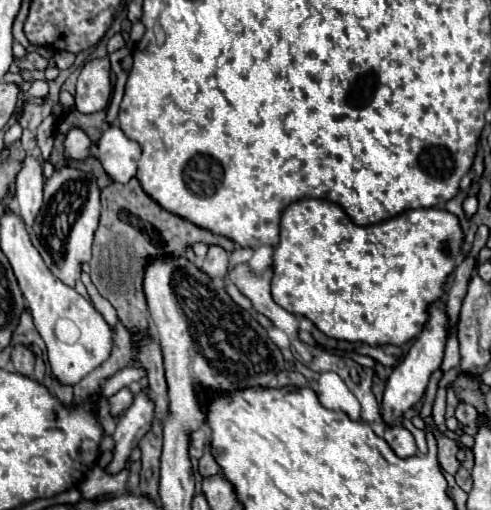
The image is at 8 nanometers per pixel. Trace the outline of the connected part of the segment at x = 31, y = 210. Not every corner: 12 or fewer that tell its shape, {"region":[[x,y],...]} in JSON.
{"region":[[26,155],[16,199],[26,227],[42,207],[42,159]]}

